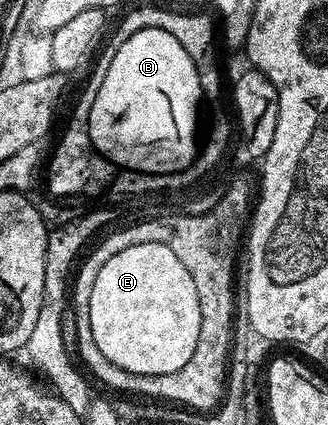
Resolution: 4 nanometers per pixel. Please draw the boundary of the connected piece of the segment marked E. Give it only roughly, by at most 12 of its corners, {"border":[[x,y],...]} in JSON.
{"border":[[168,242],[115,253],[91,333],[129,373],[179,369],[199,297]]}

